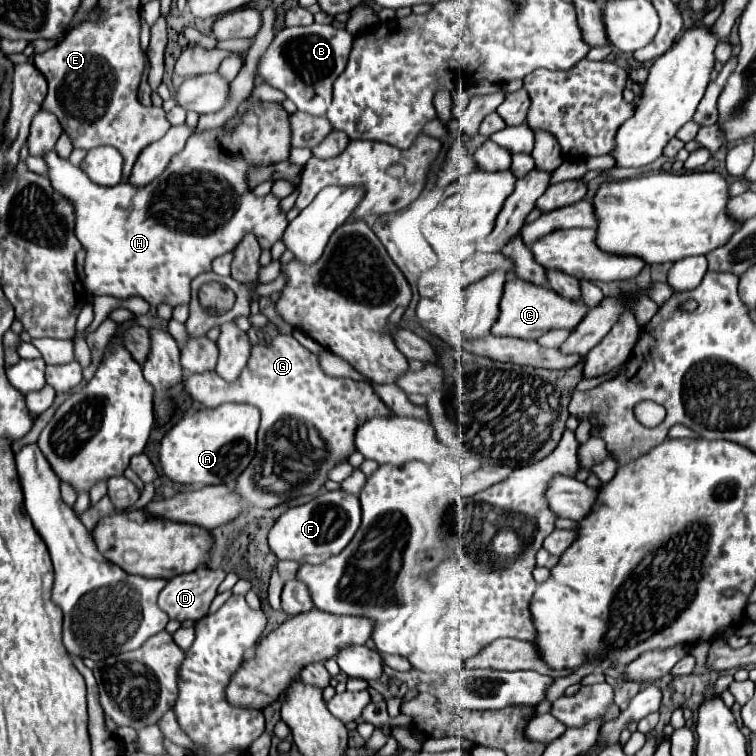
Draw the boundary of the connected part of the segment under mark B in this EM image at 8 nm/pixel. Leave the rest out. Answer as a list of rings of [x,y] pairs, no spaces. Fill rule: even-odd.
[[[312,23],[308,27],[284,27],[278,31],[258,61],[258,77],[270,87],[282,91],[298,111],[308,115],[326,115],[332,103],[332,85],[344,71],[352,51],[354,37],[344,29]]]

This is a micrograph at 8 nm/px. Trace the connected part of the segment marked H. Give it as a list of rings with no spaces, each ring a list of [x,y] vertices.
[[[252,103],[242,123],[234,131],[222,127],[192,135],[186,147],[172,159],[170,167],[154,179],[148,187],[136,189],[130,183],[120,183],[114,187],[100,187],[90,181],[90,177],[68,159],[52,151],[40,155],[48,165],[46,177],[50,179],[54,191],[74,205],[76,213],[76,237],[86,249],[86,277],[84,287],[92,295],[112,295],[116,299],[126,299],[138,295],[150,305],[168,303],[172,307],[190,301],[190,281],[210,271],[210,263],[228,251],[232,251],[242,237],[254,229],[262,249],[270,249],[288,227],[286,215],[280,211],[274,195],[254,197],[246,185],[246,171],[250,165],[278,163],[288,157],[290,151],[290,123],[288,113],[280,103]]]

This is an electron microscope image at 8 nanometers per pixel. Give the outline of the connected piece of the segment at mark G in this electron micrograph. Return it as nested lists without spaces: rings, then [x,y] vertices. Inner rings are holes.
[[[278,335],[270,341],[268,347],[254,345],[252,355],[244,371],[234,383],[226,383],[214,371],[202,375],[188,375],[182,381],[182,391],[194,401],[202,403],[208,409],[220,407],[222,403],[248,403],[260,409],[260,429],[258,429],[258,449],[252,463],[236,481],[236,491],[248,505],[256,505],[262,509],[272,509],[292,497],[316,495],[318,489],[328,479],[326,473],[348,459],[354,447],[354,431],[364,419],[372,415],[390,415],[390,409],[374,395],[370,383],[330,377],[322,371],[320,361],[308,349],[304,349],[292,335]]]

